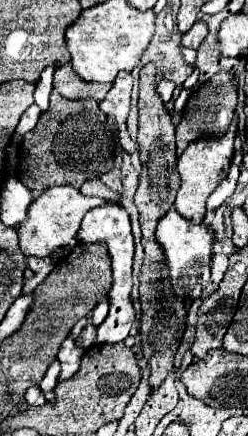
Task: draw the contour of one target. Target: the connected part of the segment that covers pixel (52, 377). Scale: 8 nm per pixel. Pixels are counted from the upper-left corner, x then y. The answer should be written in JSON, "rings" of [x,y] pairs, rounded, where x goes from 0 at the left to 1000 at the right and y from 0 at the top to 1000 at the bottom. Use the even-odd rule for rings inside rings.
{"rings":[[[222,826],[222,830],[206,835],[206,844],[190,849],[173,876],[165,876],[165,899],[173,899],[173,908],[190,913],[198,927],[222,927],[222,904],[214,904],[214,894],[222,894],[222,885],[230,885],[238,849],[246,849],[246,835],[238,835],[238,826]]]}

